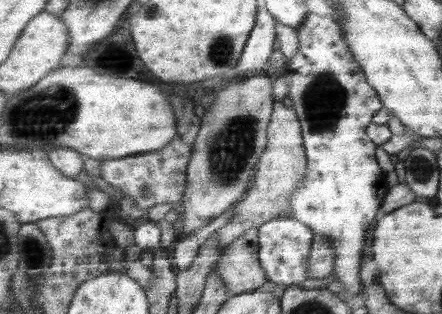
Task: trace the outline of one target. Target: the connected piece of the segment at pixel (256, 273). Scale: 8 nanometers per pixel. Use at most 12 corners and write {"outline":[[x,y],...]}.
{"outline":[[260,227],[236,241],[218,269],[232,295],[262,289],[269,277]]}

